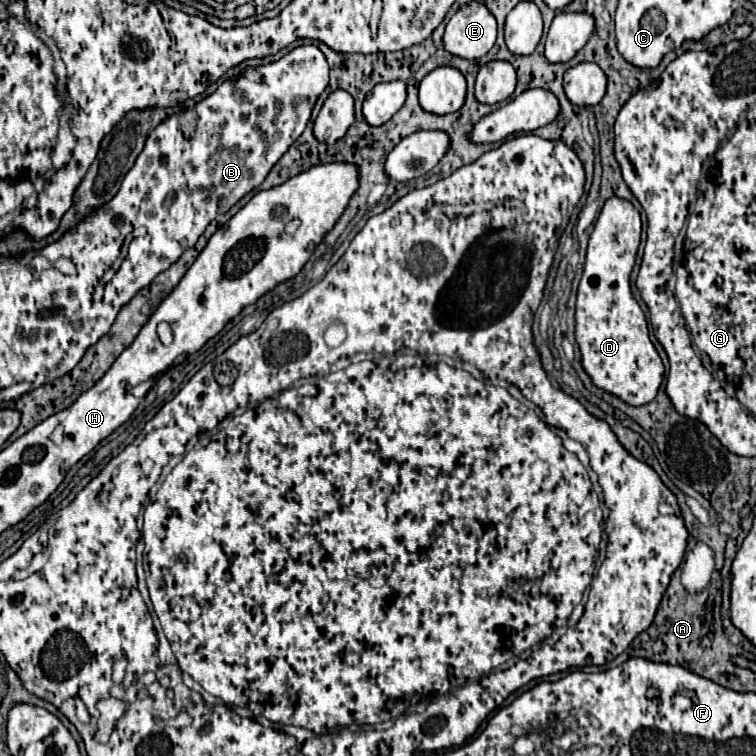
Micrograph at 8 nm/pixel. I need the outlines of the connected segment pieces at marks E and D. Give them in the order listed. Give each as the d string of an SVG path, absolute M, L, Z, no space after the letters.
M469 2L461 6L445 28L445 50L453 56L477 60L485 56L497 40L495 16L483 2Z
M613 196L603 204L589 238L575 306L575 342L581 350L583 370L597 388L621 398L629 406L651 402L665 372L663 362L649 340L645 314L633 298L629 284L641 231L639 212L629 200Z

